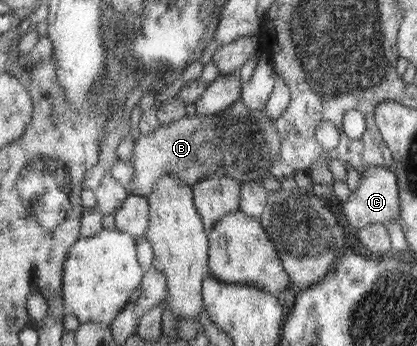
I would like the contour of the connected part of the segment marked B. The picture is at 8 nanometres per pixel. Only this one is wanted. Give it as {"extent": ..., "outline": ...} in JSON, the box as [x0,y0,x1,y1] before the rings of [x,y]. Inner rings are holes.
{"extent":[129,100,282,197],"outline":[[[239,100],[227,111],[215,115],[187,116],[143,134],[136,141],[133,159],[129,161],[133,168],[129,189],[134,194],[148,197],[158,180],[167,173],[181,177],[191,186],[214,172],[225,173],[225,176],[232,176],[241,182],[261,182],[270,175],[281,150],[282,139],[273,116],[266,111],[252,113],[249,106]]]}

